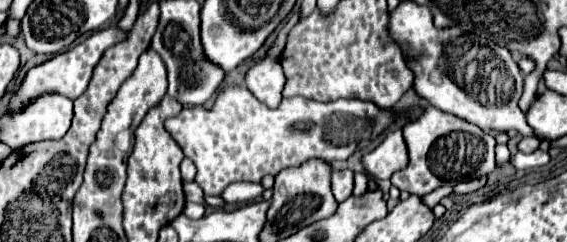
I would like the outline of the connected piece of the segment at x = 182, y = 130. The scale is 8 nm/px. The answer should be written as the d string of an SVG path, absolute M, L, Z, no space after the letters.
M231 85L225 87L211 109L205 109L201 105L197 107L183 107L183 111L171 119L165 121L167 133L175 139L175 143L183 149L185 157L189 157L197 165L197 177L195 181L201 185L205 195L219 195L229 183L235 181L253 181L259 183L265 175L277 175L281 169L287 167L299 167L309 159L321 159L321 161L345 161L349 155L353 155L361 141L375 139L383 129L387 129L393 123L395 115L379 107L375 107L369 101L359 99L337 99L331 103L319 103L309 101L301 97L283 99L279 107L271 109L263 103L259 103L247 87L243 85Z

